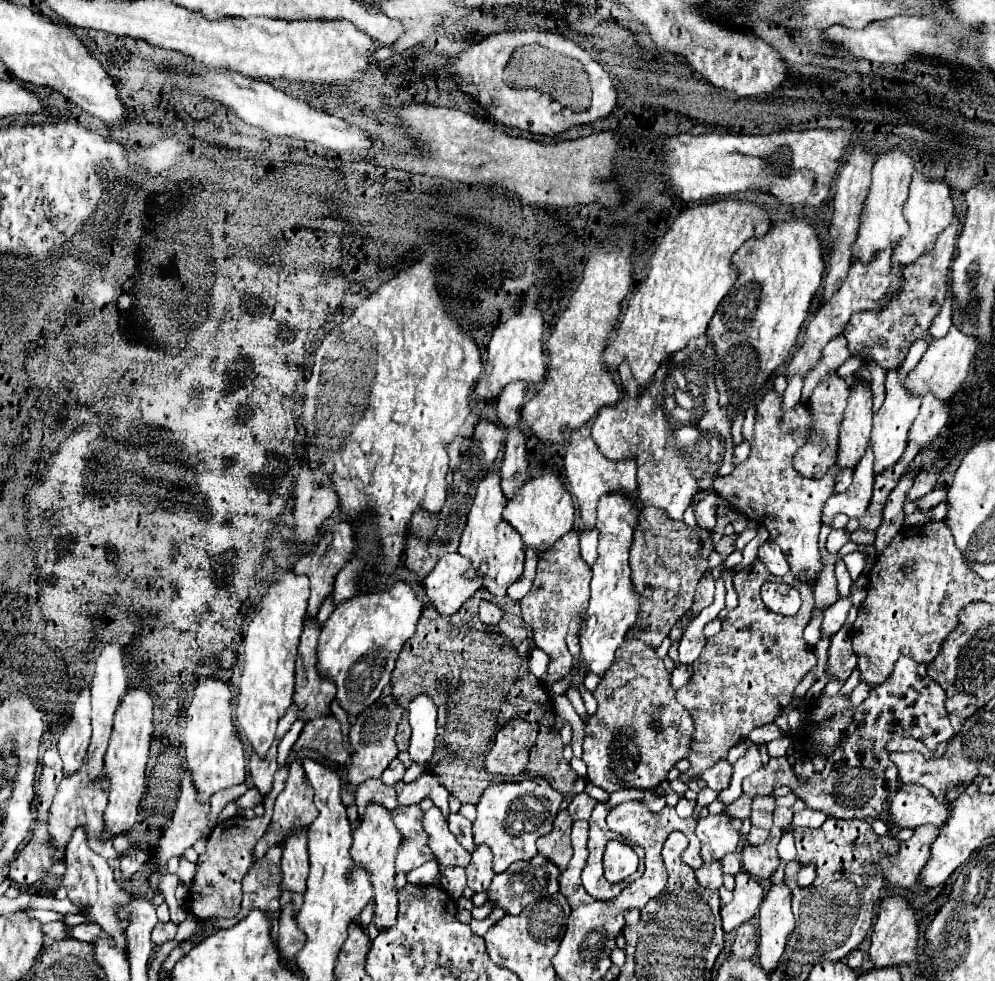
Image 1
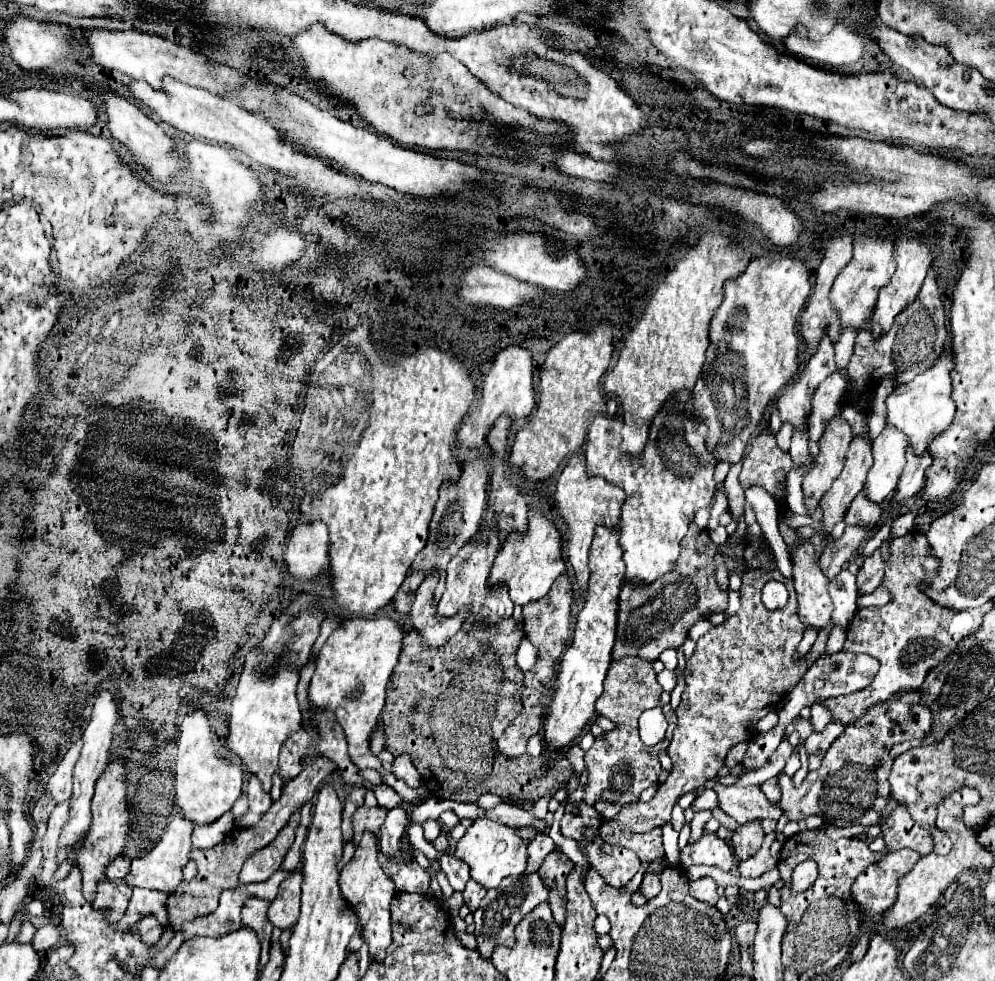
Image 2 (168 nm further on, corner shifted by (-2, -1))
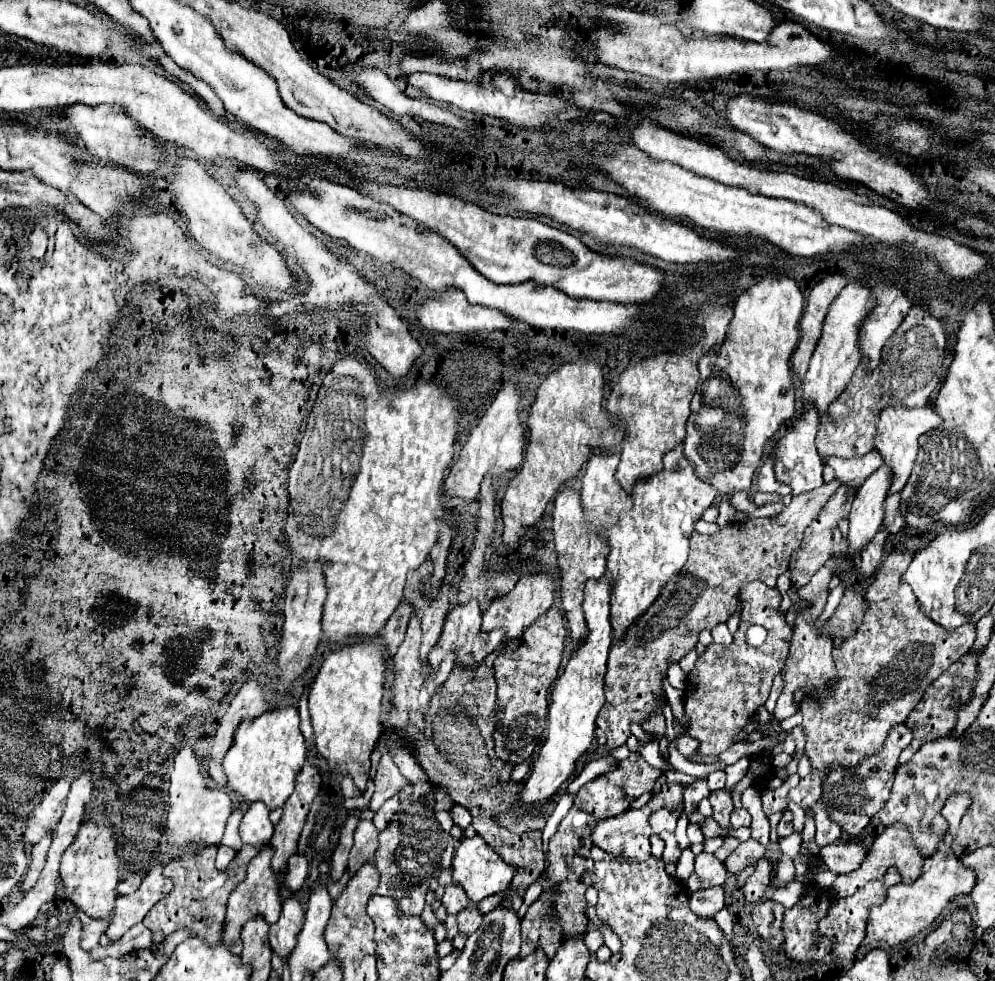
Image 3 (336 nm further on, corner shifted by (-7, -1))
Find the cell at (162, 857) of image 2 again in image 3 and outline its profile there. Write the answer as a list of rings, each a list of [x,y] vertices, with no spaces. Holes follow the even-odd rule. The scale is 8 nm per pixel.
[[[164,864],[154,866],[144,876],[136,894],[116,898],[112,922],[106,930],[108,938],[118,940],[126,930],[130,930],[138,922],[142,922],[144,916],[150,912],[150,908],[172,890],[172,880],[166,878],[162,872],[164,872]]]

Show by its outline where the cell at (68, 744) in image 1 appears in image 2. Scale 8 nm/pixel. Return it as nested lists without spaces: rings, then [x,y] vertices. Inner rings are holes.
[[[81,742],[73,744],[69,748],[65,758],[59,762],[57,772],[47,782],[47,794],[55,804],[63,802],[63,800],[67,800],[71,796],[71,770],[73,770],[77,758],[79,758],[79,746],[81,746]]]

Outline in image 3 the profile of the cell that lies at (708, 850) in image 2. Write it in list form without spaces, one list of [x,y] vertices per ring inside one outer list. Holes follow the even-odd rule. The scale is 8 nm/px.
[[[702,852],[696,856],[696,866],[694,870],[702,878],[702,888],[710,886],[722,886],[726,880],[726,866],[722,860],[718,860],[714,854]]]

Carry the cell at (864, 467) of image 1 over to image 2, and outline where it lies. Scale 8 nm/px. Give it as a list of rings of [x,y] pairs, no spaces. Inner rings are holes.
[[[861,492],[851,502],[847,516],[845,516],[845,524],[847,526],[865,526],[865,528],[873,530],[877,526],[877,522],[881,520],[881,514],[883,514],[883,508],[871,506],[871,502],[867,502],[863,498],[863,492]]]

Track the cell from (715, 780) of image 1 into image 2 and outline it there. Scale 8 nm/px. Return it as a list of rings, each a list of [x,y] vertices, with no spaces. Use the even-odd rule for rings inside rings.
[[[723,786],[713,788],[719,796],[719,808],[737,820],[737,824],[751,822],[753,818],[779,820],[779,804],[769,802],[759,786]]]

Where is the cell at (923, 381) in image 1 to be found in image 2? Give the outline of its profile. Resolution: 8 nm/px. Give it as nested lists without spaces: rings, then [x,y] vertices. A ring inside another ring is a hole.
[[[943,352],[933,368],[915,376],[909,384],[897,386],[885,400],[885,404],[887,404],[885,424],[901,430],[907,436],[907,442],[915,454],[923,454],[927,450],[929,442],[935,436],[939,436],[941,432],[945,432],[953,422],[955,402],[951,398],[949,374],[951,374],[951,356]]]

